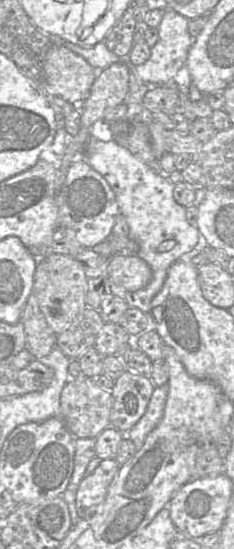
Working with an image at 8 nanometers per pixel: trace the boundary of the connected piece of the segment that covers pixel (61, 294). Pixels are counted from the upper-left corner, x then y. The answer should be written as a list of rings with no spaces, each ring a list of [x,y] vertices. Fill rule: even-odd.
[[[48,253],[40,258],[34,276],[33,294],[40,311],[55,334],[61,333],[87,307],[88,278],[83,265],[72,257]]]

